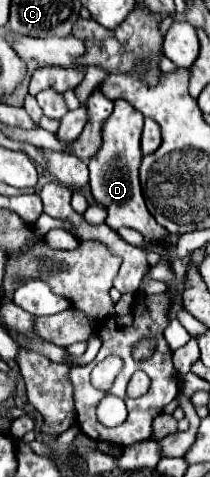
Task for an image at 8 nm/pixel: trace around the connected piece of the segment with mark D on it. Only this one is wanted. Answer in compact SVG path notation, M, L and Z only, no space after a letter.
M120 99L114 103L112 115L104 121L104 127L102 127L100 153L96 153L88 163L90 189L96 203L108 211L108 217L106 217L108 227L112 229L130 227L142 233L146 243L164 245L168 243L168 231L164 231L164 227L160 227L156 219L150 215L150 211L146 209L142 189L140 189L140 179L138 179L138 169L140 169L140 159L142 159L142 149L140 149L142 125L144 125L144 115L136 111L128 101Z

